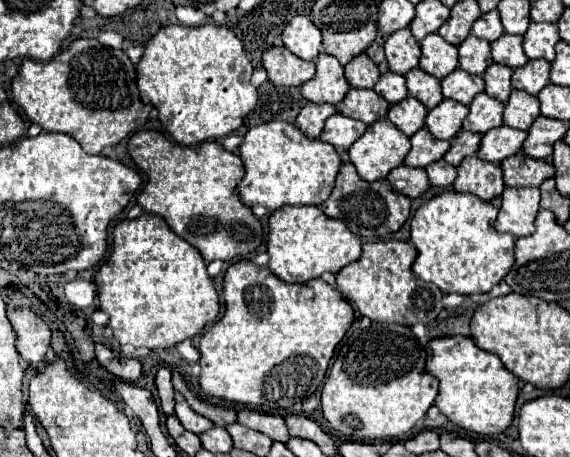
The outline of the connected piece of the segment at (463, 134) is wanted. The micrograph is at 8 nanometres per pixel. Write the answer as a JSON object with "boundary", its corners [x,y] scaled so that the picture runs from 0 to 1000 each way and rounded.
{"boundary":[[[812,282],[812,287],[805,287],[805,291],[791,304],[791,326],[781,335],[777,348],[802,365],[802,361],[809,357],[812,344],[819,344],[819,339],[833,339],[833,335],[837,335],[840,313],[844,313],[844,295]]]}

